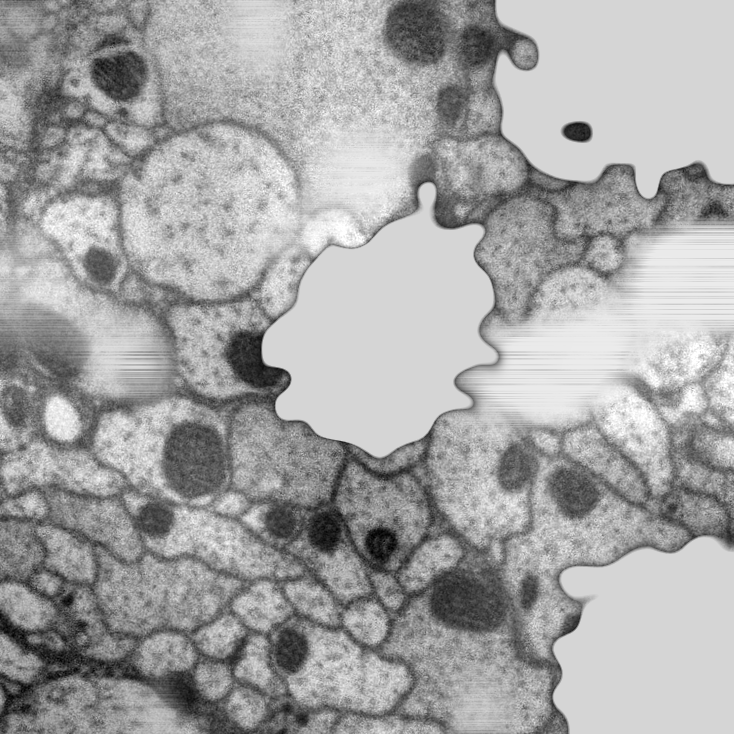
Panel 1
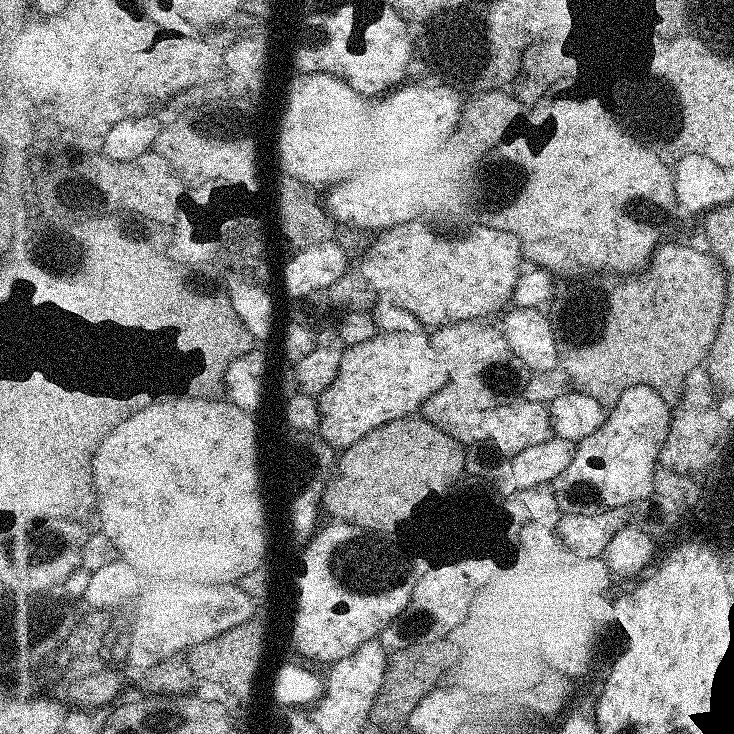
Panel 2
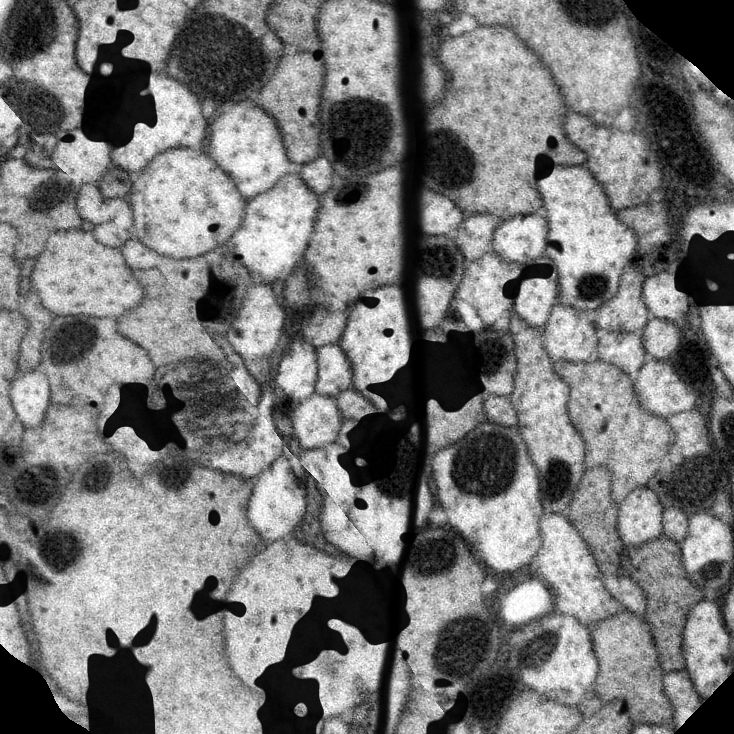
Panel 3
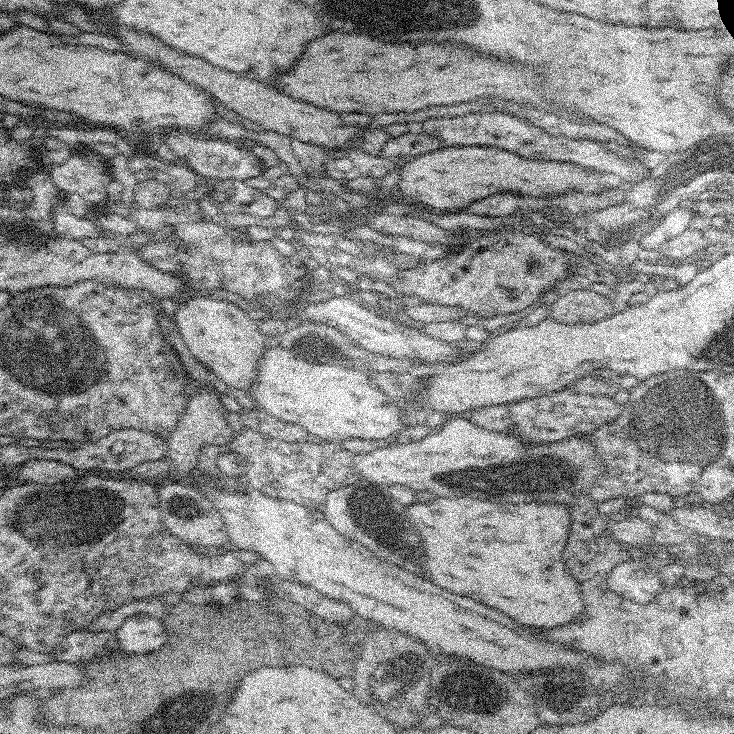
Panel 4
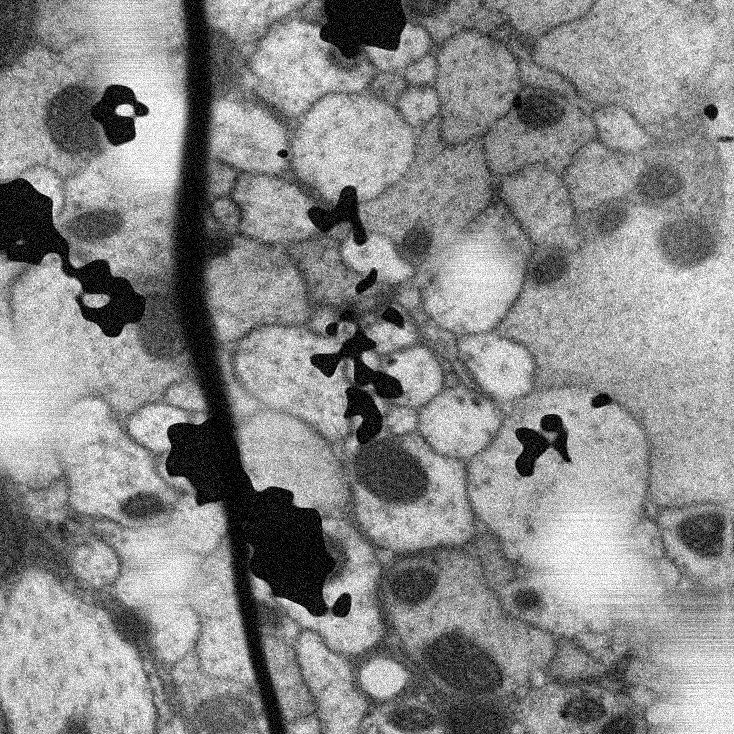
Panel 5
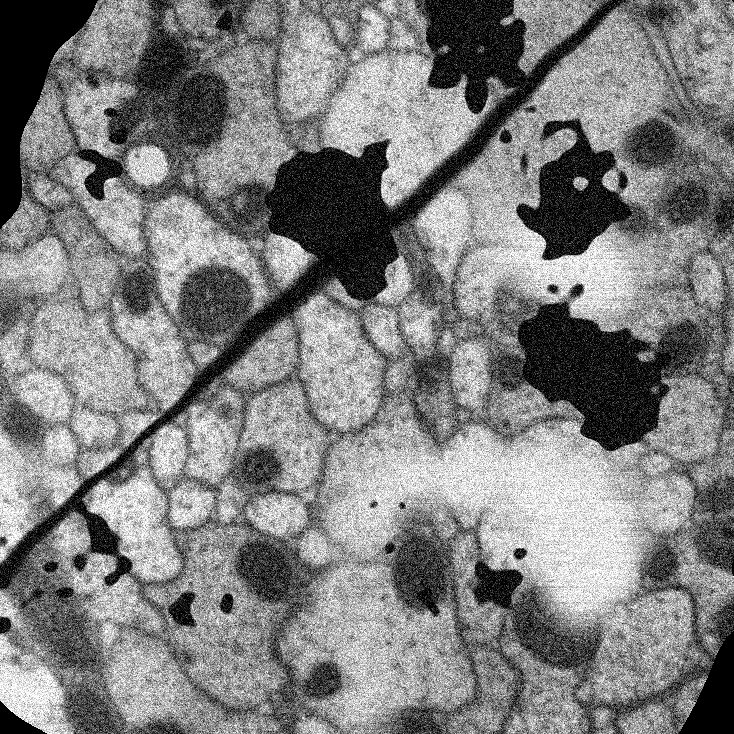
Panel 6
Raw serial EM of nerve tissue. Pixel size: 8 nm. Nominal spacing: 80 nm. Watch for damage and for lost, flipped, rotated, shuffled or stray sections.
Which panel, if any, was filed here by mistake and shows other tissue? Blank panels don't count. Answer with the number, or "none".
4

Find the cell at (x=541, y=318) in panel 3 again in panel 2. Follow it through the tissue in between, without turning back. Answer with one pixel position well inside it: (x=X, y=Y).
(x=541, y=464)

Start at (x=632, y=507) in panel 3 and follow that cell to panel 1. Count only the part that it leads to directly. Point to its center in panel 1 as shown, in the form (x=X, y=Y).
(x=73, y=560)

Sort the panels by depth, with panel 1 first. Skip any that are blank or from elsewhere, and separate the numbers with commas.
1, 5, 2, 6, 3

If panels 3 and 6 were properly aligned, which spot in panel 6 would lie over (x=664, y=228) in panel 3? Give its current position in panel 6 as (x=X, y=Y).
(x=63, y=529)

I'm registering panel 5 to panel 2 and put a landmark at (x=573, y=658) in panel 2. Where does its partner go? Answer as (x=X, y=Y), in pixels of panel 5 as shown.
(x=176, y=644)

